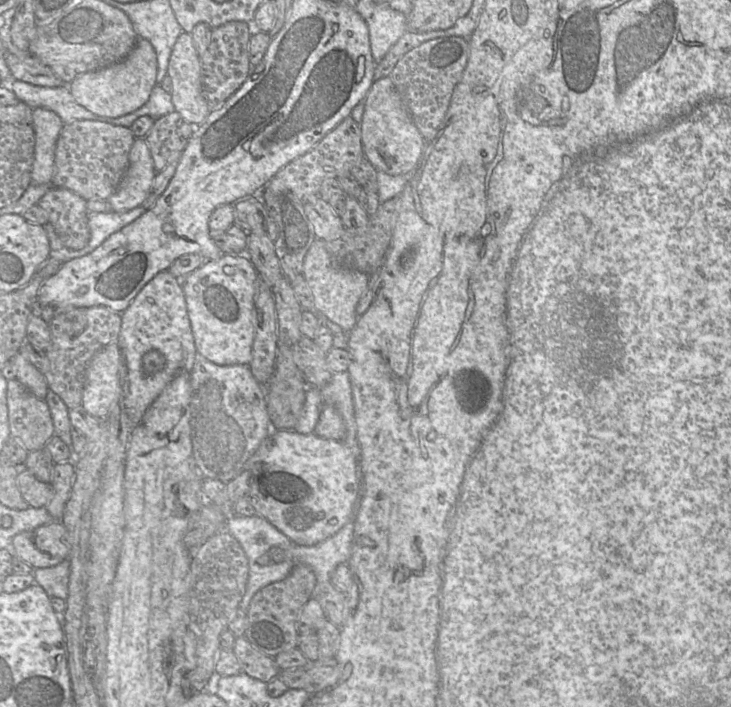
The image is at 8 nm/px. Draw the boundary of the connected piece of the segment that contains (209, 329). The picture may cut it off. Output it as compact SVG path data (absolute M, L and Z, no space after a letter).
M223 253L216 260L206 260L181 280L188 317L197 352L218 365L248 365L254 340L253 307L259 275L245 254Z

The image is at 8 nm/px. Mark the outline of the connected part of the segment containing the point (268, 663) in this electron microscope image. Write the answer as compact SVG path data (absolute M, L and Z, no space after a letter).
M245 636L235 637L233 652L242 671L255 679L268 683L280 673L275 659L256 649Z

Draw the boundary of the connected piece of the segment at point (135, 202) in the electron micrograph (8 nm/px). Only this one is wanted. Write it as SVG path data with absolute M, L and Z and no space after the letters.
M136 138L129 154L128 168L116 191L108 198L114 212L126 212L142 205L156 176L145 138Z

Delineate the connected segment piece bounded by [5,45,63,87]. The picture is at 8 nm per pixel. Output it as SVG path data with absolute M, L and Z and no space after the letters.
M14 45L6 50L6 63L16 80L36 86L58 87L62 80L36 56L18 50Z

